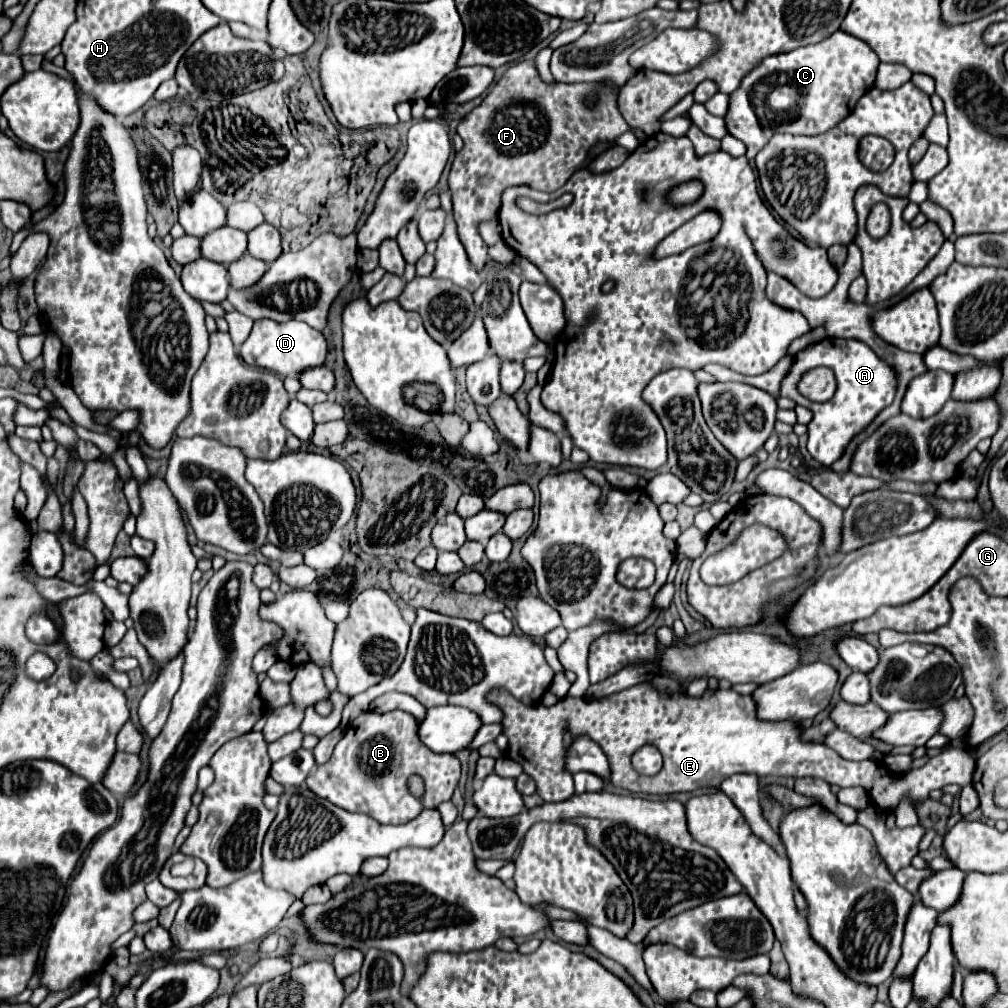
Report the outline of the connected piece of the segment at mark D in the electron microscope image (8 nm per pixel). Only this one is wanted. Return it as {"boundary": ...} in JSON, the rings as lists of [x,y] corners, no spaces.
{"boundary":[[[258,319],[254,321],[250,337],[242,343],[240,355],[248,365],[268,369],[282,377],[298,377],[306,369],[324,365],[328,355],[328,343],[320,331],[312,329],[310,325],[304,325],[302,321],[290,319],[286,323],[278,323],[272,319]]]}

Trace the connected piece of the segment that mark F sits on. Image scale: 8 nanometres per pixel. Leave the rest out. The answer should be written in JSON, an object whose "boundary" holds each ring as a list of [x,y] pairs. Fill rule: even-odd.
{"boundary":[[[520,61],[502,75],[502,79],[492,87],[492,91],[478,107],[462,117],[458,125],[458,135],[464,139],[464,147],[454,155],[448,187],[452,193],[452,213],[458,225],[460,241],[478,271],[482,271],[488,261],[488,247],[480,237],[478,225],[498,215],[500,193],[508,185],[526,183],[534,189],[556,191],[572,177],[574,171],[588,167],[588,163],[594,161],[594,157],[590,155],[594,145],[614,143],[622,133],[630,131],[630,125],[624,121],[618,109],[618,95],[620,89],[612,89],[602,83],[546,83],[542,81],[534,61]],[[590,97],[594,97],[592,105],[586,103],[586,99]]]}

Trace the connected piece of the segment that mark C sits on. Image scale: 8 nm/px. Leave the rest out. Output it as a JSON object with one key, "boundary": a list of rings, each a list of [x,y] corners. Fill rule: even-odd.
{"boundary":[[[842,29],[816,45],[766,57],[730,95],[730,109],[724,117],[726,129],[748,147],[748,161],[754,161],[756,153],[776,133],[820,135],[848,117],[858,99],[874,85],[878,63],[878,55],[862,39]]]}

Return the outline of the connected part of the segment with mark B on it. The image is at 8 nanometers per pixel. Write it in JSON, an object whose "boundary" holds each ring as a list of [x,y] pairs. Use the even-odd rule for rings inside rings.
{"boundary":[[[366,711],[356,717],[344,737],[338,741],[328,763],[318,765],[306,779],[306,785],[322,799],[352,811],[366,813],[378,823],[408,823],[420,811],[436,809],[442,801],[450,801],[460,781],[460,761],[450,753],[430,751],[418,737],[418,721],[406,711],[376,713]],[[418,773],[426,783],[424,799],[416,799],[406,789],[406,779]]]}

